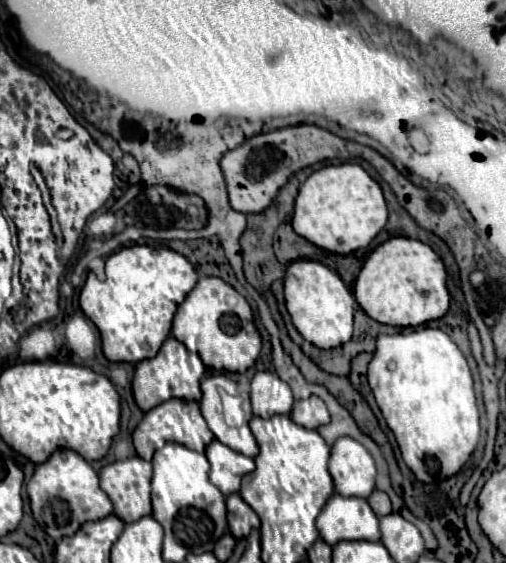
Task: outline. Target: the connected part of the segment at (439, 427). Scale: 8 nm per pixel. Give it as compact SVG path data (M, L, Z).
M415 328L411 332L393 336L379 334L375 340L373 358L367 364L367 378L381 414L395 434L403 462L409 466L415 478L423 484L431 484L433 478L445 480L457 474L473 454L479 440L479 410L473 378L457 344L443 330L435 328Z

